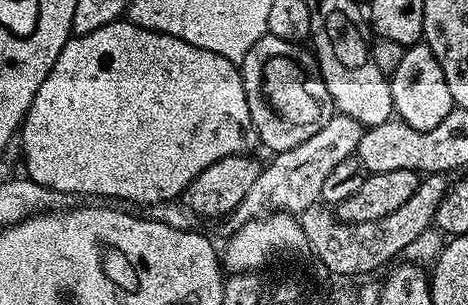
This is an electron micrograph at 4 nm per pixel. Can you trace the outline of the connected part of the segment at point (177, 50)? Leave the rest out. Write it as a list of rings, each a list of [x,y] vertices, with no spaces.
[[[119,19],[98,27],[90,34],[71,36],[66,47],[62,47],[62,55],[50,67],[50,75],[42,79],[42,87],[38,87],[38,95],[34,95],[34,103],[30,103],[24,123],[18,133],[18,141],[24,144],[24,169],[23,172],[34,183],[47,189],[53,189],[65,195],[81,193],[84,199],[108,199],[113,197],[113,202],[133,201],[137,207],[153,205],[159,201],[171,201],[179,198],[186,187],[210,163],[218,163],[218,159],[238,157],[253,152],[252,148],[260,145],[260,136],[256,134],[254,123],[250,119],[250,107],[246,103],[244,80],[240,77],[240,70],[233,62],[226,60],[222,55],[214,55],[214,51],[206,51],[202,47],[194,47],[185,41],[179,41],[174,35],[155,33],[143,29],[127,19]]]

